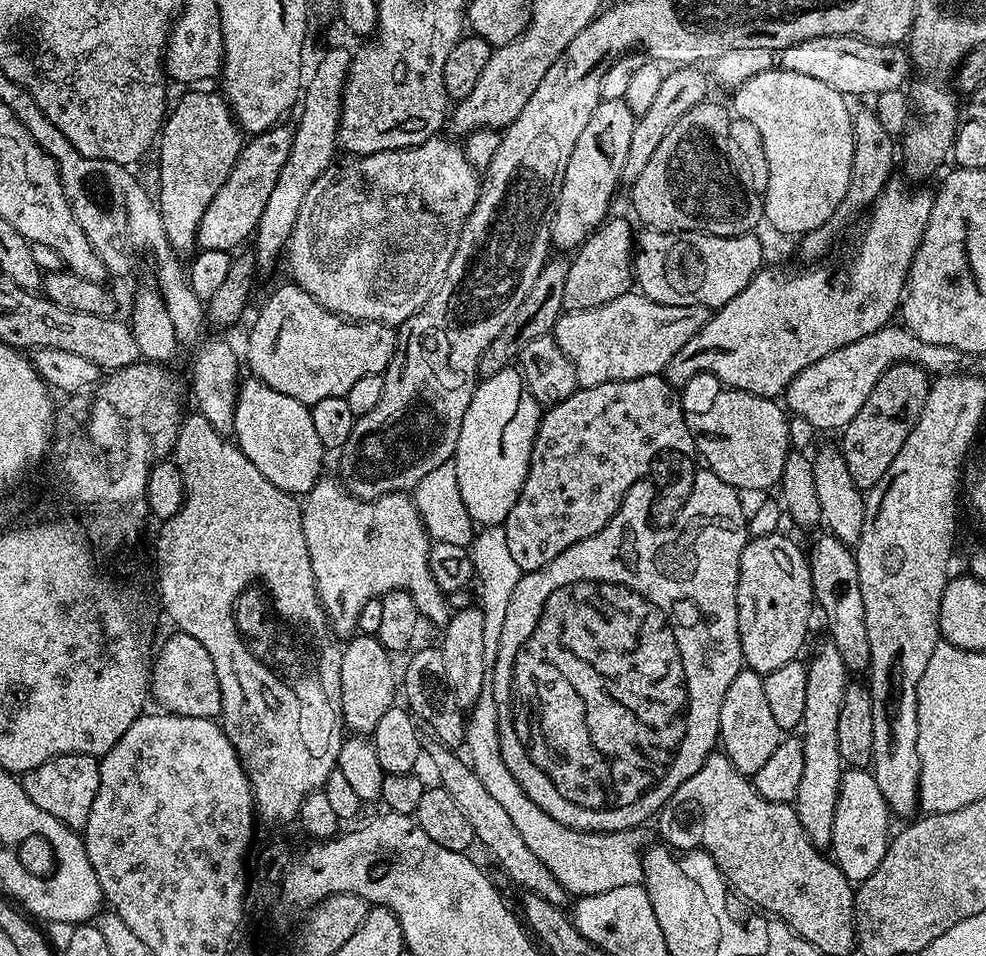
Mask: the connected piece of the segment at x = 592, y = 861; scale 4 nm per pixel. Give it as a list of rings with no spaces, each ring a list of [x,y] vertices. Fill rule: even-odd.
[[[491,690],[478,694],[478,702],[467,709],[464,725],[463,747],[468,748],[467,759],[474,774],[478,774],[478,782],[486,786],[486,790],[506,810],[510,822],[514,822],[514,830],[522,834],[522,842],[530,846],[535,856],[542,861],[554,878],[562,882],[567,891],[576,898],[602,894],[618,886],[639,884],[644,878],[644,861],[641,856],[643,831],[626,832],[583,832],[570,826],[562,826],[562,822],[554,822],[546,810],[534,806],[530,798],[518,786],[514,774],[502,762],[500,743],[498,742],[498,706],[494,702]]]

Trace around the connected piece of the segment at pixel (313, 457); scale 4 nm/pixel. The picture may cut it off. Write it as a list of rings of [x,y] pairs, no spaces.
[[[245,379],[236,394],[232,432],[236,447],[250,458],[250,462],[254,462],[262,478],[274,482],[278,490],[304,498],[322,479],[323,472],[320,471],[324,468],[326,450],[322,442],[318,442],[309,405],[286,394],[278,394],[278,390],[266,386],[261,380]]]

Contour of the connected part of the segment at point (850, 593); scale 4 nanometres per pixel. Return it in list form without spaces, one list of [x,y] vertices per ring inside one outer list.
[[[823,534],[812,544],[812,552],[807,553],[808,569],[812,575],[812,594],[815,607],[824,615],[828,623],[827,635],[838,646],[838,654],[842,654],[842,662],[846,662],[849,673],[863,673],[870,662],[870,634],[866,634],[866,605],[862,602],[862,586],[858,582],[858,562],[855,551],[841,542],[838,537]]]

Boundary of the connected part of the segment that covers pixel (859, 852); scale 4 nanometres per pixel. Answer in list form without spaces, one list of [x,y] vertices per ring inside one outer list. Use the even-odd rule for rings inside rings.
[[[848,768],[840,780],[830,856],[853,885],[858,886],[870,878],[870,874],[878,870],[882,858],[886,858],[890,833],[893,831],[892,823],[894,817],[888,811],[886,798],[882,798],[882,790],[878,790],[878,782],[872,777],[871,771],[868,768]]]

